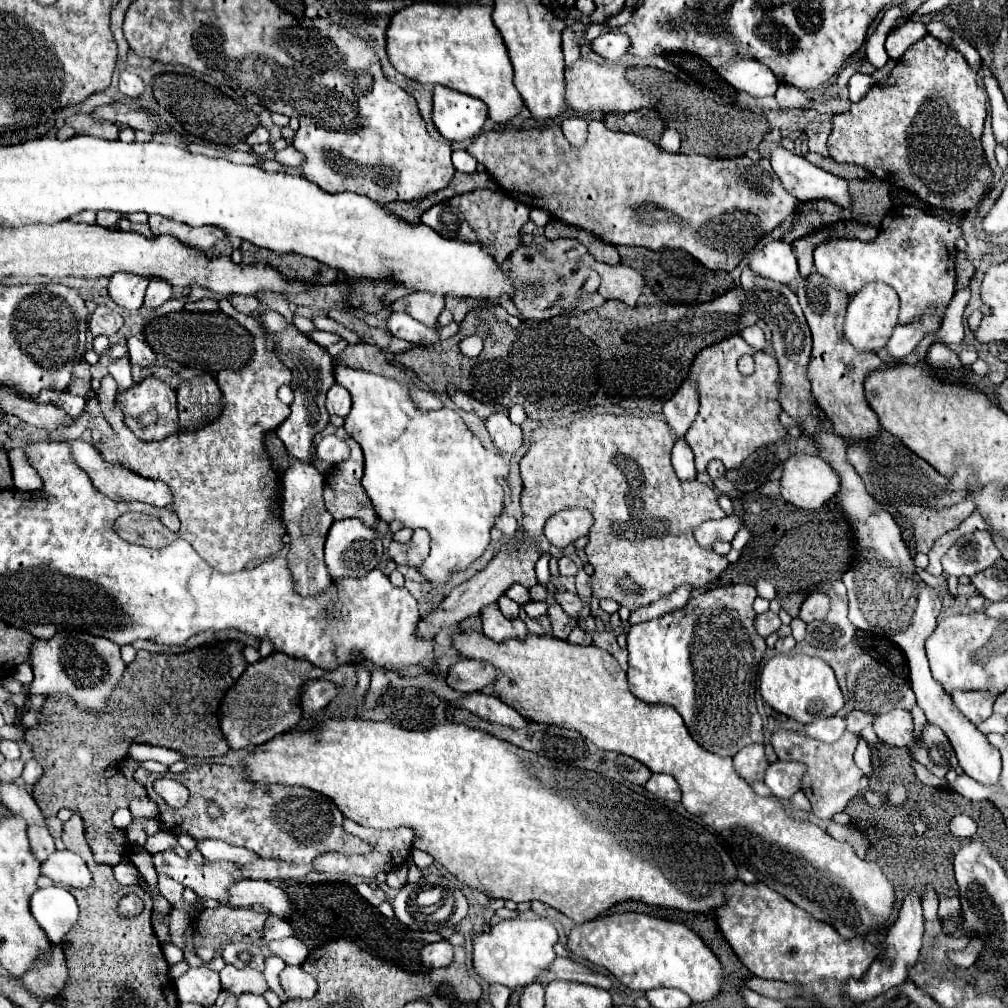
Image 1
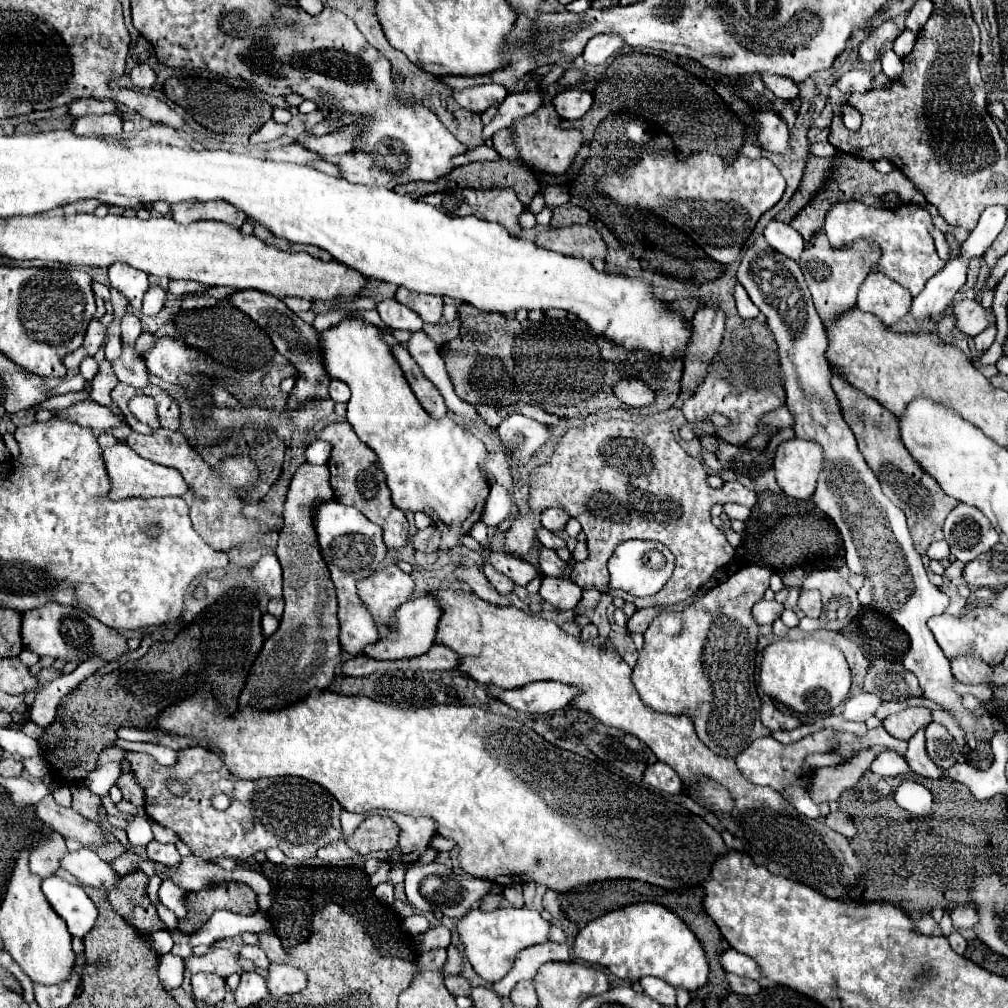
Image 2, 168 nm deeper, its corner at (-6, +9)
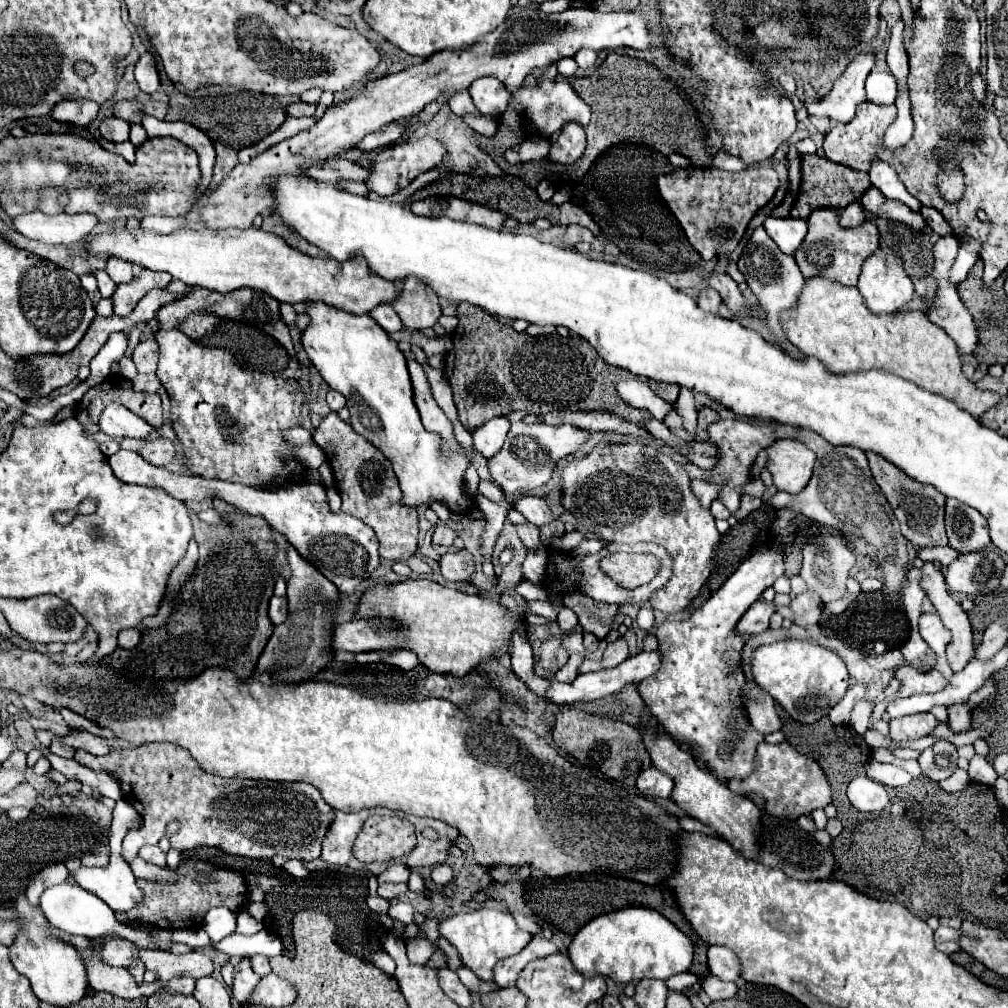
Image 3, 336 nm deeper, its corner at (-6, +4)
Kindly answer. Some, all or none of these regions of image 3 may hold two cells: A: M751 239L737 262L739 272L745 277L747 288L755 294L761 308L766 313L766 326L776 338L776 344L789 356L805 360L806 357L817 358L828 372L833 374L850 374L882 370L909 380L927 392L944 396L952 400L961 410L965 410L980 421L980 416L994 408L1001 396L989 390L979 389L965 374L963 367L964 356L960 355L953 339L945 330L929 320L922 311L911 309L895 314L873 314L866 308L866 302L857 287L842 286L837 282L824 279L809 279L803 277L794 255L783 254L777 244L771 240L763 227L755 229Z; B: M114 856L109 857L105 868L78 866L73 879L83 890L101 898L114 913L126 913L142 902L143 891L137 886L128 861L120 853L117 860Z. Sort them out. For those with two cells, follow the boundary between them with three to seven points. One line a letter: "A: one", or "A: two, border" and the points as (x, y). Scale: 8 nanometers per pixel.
A: two, border (806, 280), (794, 306), (789, 310), (785, 310), (779, 319), (787, 338), (806, 356)
B: one

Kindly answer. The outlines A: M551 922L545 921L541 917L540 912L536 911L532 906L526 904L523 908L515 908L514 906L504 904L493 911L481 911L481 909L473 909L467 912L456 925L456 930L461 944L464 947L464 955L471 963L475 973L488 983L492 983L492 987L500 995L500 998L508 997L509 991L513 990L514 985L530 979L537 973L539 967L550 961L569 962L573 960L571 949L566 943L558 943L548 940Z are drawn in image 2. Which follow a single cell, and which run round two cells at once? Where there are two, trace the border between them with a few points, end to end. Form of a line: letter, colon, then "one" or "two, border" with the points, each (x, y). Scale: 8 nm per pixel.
A: two, border (548, 940), (525, 947), (514, 958), (505, 974), (493, 984)

